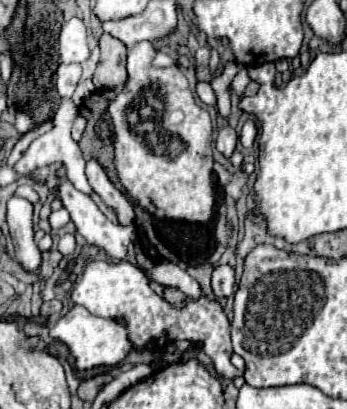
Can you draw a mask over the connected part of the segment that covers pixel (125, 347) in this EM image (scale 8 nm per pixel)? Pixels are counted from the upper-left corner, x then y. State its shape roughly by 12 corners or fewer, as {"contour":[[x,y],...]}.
{"contour":[[71,307],[49,329],[79,371],[119,365],[127,329]]}

